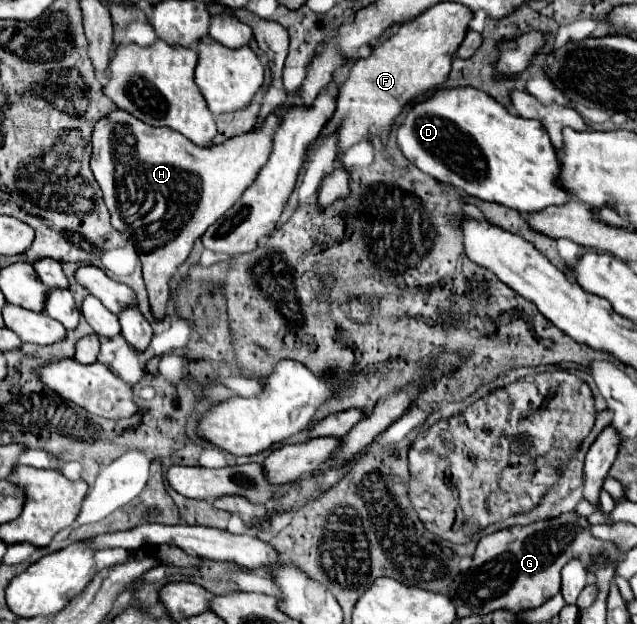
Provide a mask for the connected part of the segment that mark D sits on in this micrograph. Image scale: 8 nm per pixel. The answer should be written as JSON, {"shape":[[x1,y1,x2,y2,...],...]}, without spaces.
{"shape":[[474,87,440,89,430,99,414,105,398,129,398,145,406,159,430,177,454,185,472,197,494,201,520,213,540,211,550,205,566,205,574,199,574,195,560,185,562,163,542,125,532,119,510,115,498,101]]}

